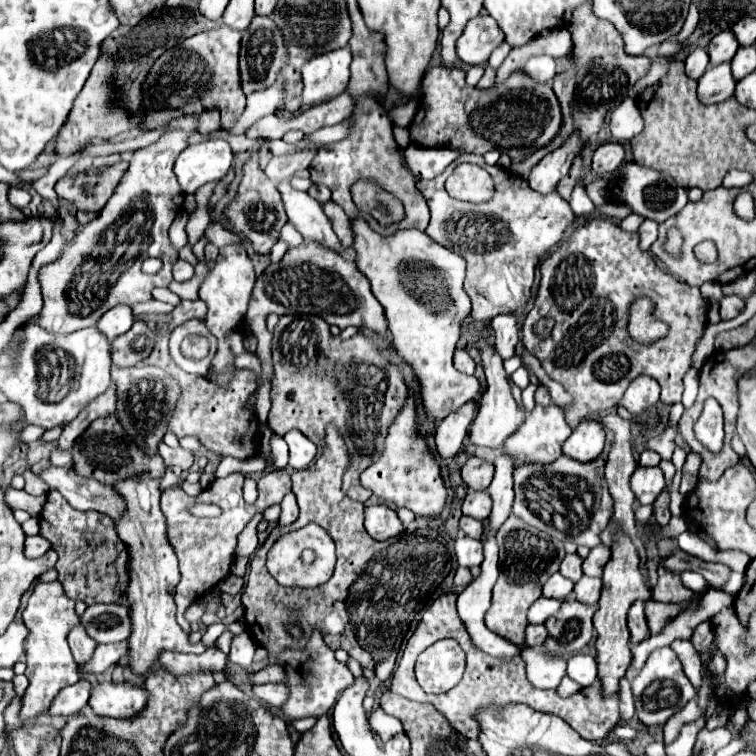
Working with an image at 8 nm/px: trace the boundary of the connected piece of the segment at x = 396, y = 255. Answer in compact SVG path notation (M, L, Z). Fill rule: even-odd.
M364 220L352 222L354 234L356 234L356 266L358 270L370 280L372 292L376 300L382 304L388 330L392 332L394 346L398 354L404 358L404 362L416 372L420 386L422 386L422 400L426 412L440 422L446 414L458 410L468 400L474 400L480 396L480 380L474 376L466 376L458 372L452 364L454 348L460 338L460 324L470 314L470 296L464 290L464 278L466 278L466 260L462 256L446 250L444 246L436 244L428 234L418 230L400 230L390 238L382 238Z

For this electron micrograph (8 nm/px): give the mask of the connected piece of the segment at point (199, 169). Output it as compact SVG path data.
M224 138L192 144L180 152L174 174L184 194L194 194L202 184L220 180L232 166L232 150Z

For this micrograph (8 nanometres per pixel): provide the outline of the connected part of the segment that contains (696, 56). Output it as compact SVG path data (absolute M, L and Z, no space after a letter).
M692 48L684 60L686 64L686 74L694 80L698 80L704 70L708 68L708 52L704 48Z

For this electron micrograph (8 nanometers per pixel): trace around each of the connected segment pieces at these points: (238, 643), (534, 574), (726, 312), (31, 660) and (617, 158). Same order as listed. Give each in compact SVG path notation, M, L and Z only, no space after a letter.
M240 634L240 636L234 636L232 640L232 648L230 648L230 662L238 664L240 668L248 668L252 664L252 656L254 656L254 650L256 650L256 640L250 638L250 634Z
M514 514L508 516L508 520L500 526L496 538L500 546L500 576L492 590L492 606L486 612L486 626L512 644L524 646L528 608L542 596L542 586L546 584L546 580L554 572L558 572L562 556L566 554L564 544L558 538L552 538L550 534L518 520Z
M726 296L720 302L720 316L722 316L722 320L730 320L736 314L740 314L742 308L744 308L744 302L738 302L738 298L734 298L734 296Z
M38 582L28 598L28 606L24 610L24 624L30 630L30 636L26 638L26 676L30 680L28 690L22 696L22 708L20 708L20 720L36 720L42 716L48 716L48 710L58 696L58 692L68 686L76 684L80 680L78 672L74 672L76 662L72 658L72 652L68 648L66 636L68 632L78 624L76 612L74 612L74 600L70 600L64 594L62 584L56 582Z
M618 142L600 144L594 152L594 158L592 158L592 170L596 174L616 172L622 166L624 156L626 156L626 150L622 144L618 144Z

